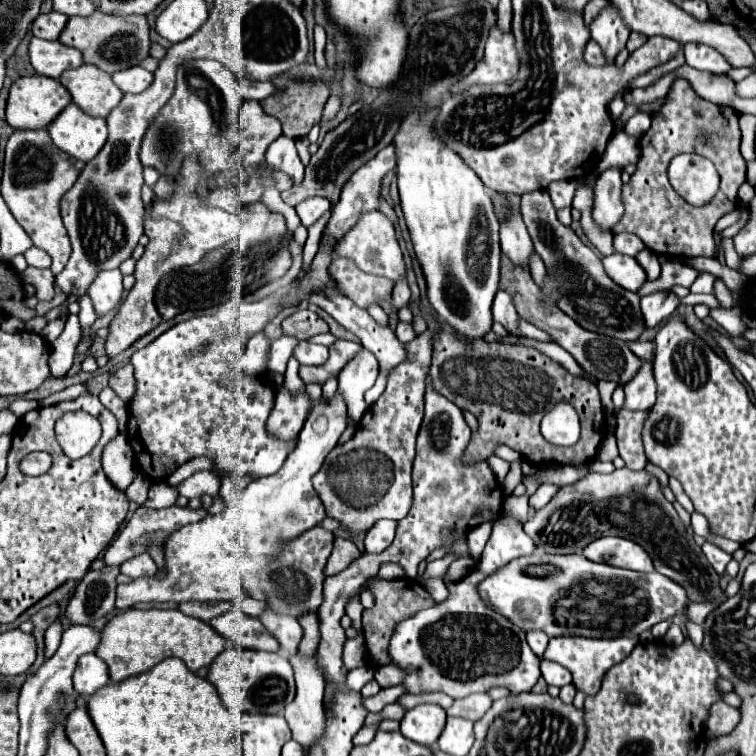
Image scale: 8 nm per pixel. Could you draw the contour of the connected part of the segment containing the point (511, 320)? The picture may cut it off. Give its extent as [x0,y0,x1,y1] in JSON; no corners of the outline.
[492,288,520,336]

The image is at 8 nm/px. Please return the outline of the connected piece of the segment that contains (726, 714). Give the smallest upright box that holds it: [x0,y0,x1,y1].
[706,702,740,734]

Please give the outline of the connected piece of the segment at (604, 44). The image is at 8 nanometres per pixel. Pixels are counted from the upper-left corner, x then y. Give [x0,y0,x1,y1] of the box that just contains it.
[590,6,630,64]

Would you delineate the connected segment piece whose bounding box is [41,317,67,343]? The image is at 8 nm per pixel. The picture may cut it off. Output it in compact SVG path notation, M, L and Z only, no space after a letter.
M62 317L49 322L41 333L42 337L49 343L52 343L62 333L66 320L66 317Z

